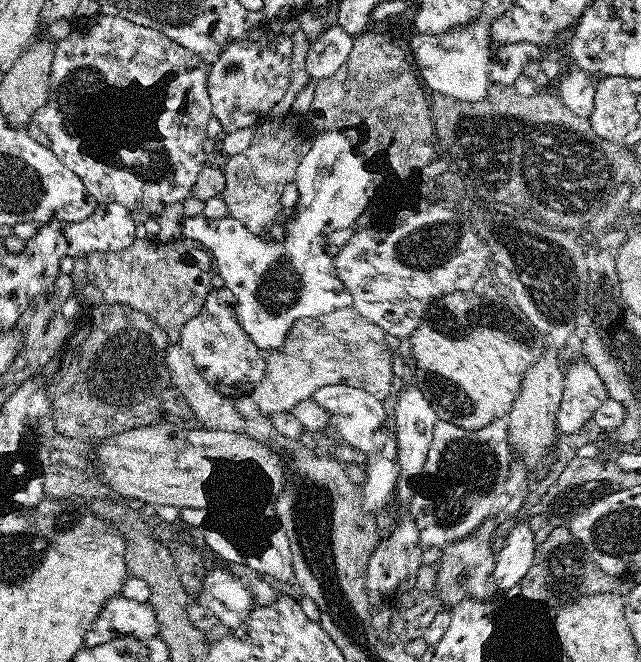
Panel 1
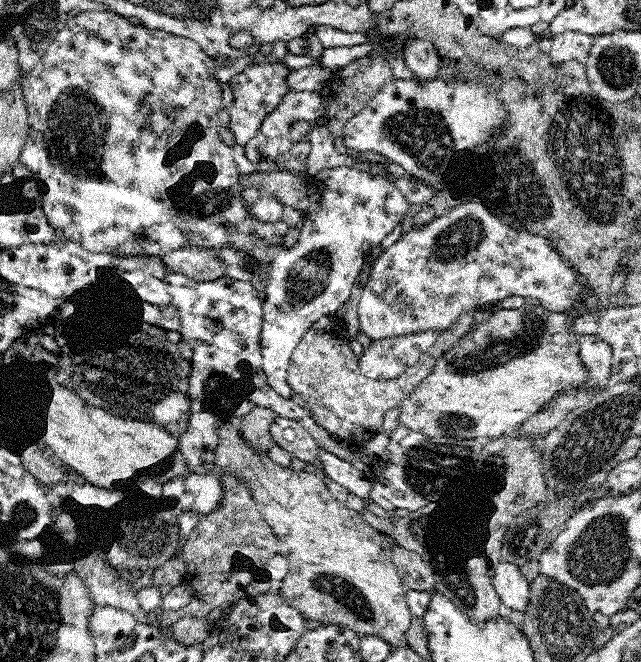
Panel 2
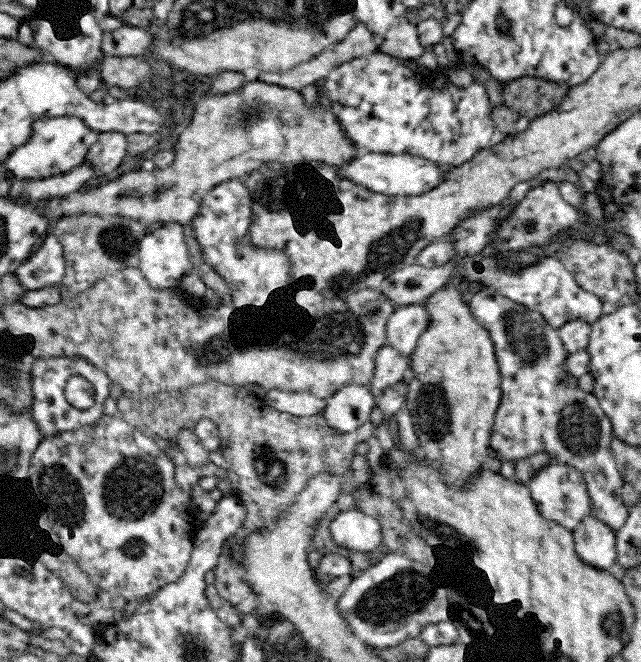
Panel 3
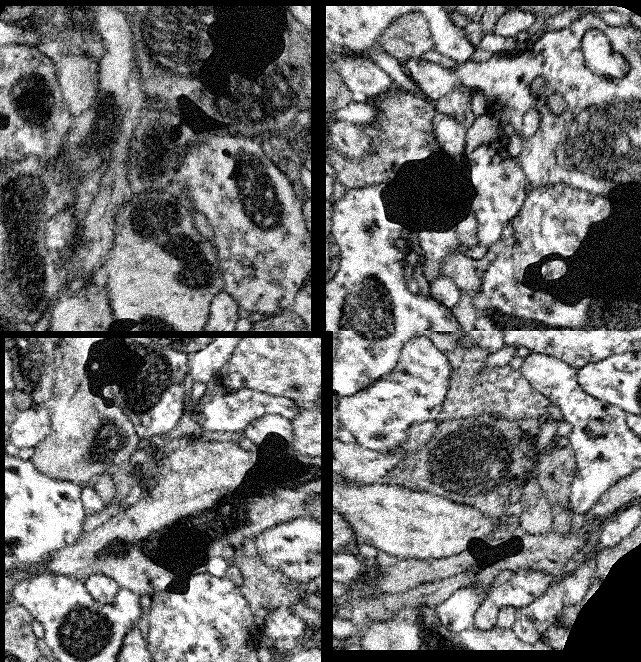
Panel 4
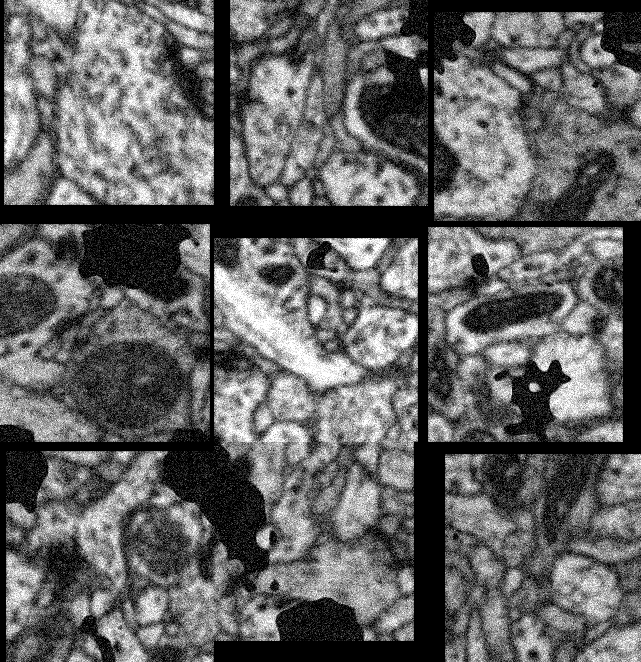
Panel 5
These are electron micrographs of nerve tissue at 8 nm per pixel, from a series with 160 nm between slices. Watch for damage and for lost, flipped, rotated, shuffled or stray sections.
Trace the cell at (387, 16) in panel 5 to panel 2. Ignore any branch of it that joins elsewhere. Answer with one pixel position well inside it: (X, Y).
(419, 56)

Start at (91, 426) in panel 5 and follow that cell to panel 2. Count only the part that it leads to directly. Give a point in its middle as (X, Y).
(119, 454)

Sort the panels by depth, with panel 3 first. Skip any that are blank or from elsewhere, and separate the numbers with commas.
3, 1, 4, 2, 5

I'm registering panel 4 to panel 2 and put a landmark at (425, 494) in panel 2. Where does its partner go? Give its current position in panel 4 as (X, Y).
(136, 399)

